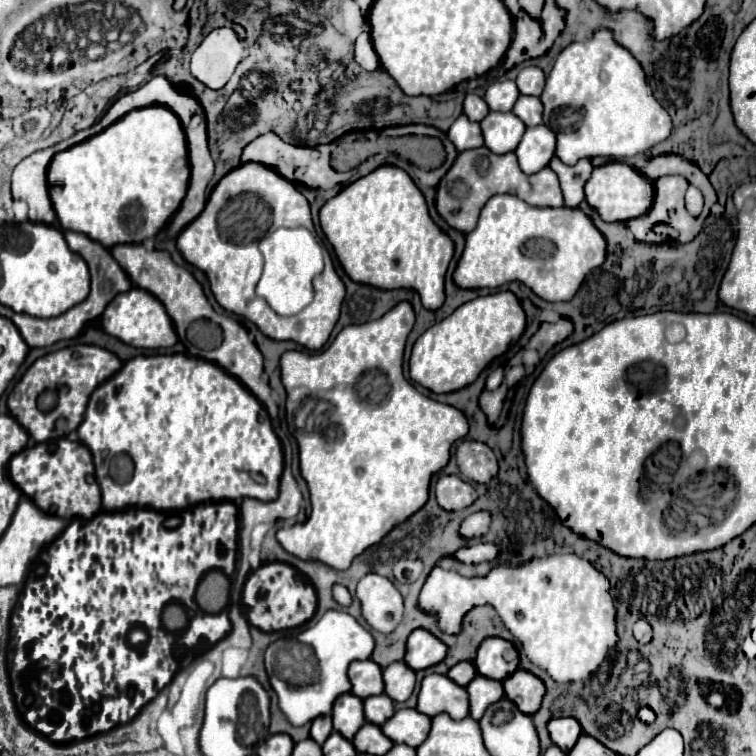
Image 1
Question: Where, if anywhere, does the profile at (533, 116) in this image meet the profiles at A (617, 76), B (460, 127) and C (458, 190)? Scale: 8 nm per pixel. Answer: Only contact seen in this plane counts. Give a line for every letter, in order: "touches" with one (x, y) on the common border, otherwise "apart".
A: touches (543, 109)
B: apart
C: apart

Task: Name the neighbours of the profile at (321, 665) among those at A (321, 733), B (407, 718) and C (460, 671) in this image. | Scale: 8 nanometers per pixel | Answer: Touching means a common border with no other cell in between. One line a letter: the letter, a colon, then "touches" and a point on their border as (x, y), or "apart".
A: touches (320, 717)
B: apart
C: apart

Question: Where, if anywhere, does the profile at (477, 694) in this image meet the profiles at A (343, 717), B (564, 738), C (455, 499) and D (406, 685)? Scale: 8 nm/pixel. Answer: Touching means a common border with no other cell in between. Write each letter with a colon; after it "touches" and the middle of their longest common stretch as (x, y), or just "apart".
A: apart
B: apart
C: apart
D: apart

